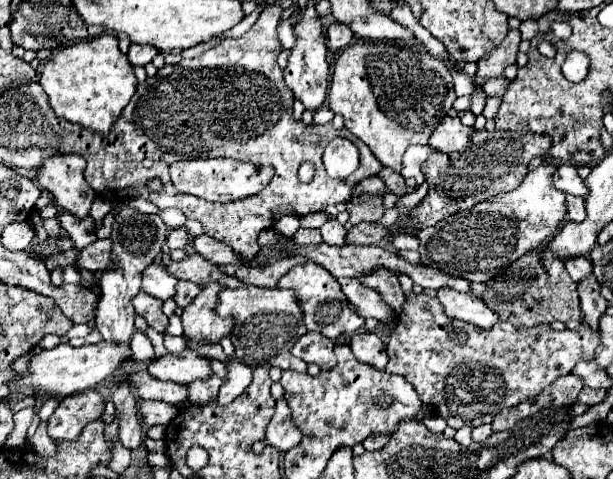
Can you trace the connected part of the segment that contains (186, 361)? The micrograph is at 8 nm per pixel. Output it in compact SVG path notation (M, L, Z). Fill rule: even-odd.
M184 349L178 355L166 353L164 357L154 359L148 367L148 373L154 375L156 379L166 379L166 381L176 381L176 383L192 383L196 379L210 377L214 371L212 371L208 357L202 357L192 349Z

